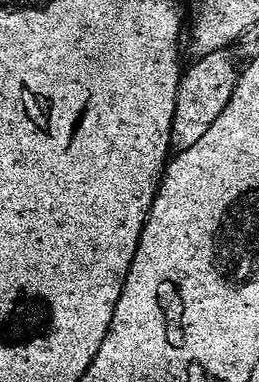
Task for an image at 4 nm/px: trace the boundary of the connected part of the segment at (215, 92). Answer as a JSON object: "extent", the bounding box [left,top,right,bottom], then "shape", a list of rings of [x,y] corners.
{"extent":[171,49,241,151],"shape":[[[230,49],[209,52],[204,58],[195,58],[192,66],[182,71],[179,78],[175,112],[173,114],[173,128],[171,129],[171,144],[176,151],[193,148],[205,132],[213,125],[213,120],[221,116],[221,112],[235,91],[235,85],[241,73],[236,59]]]}

